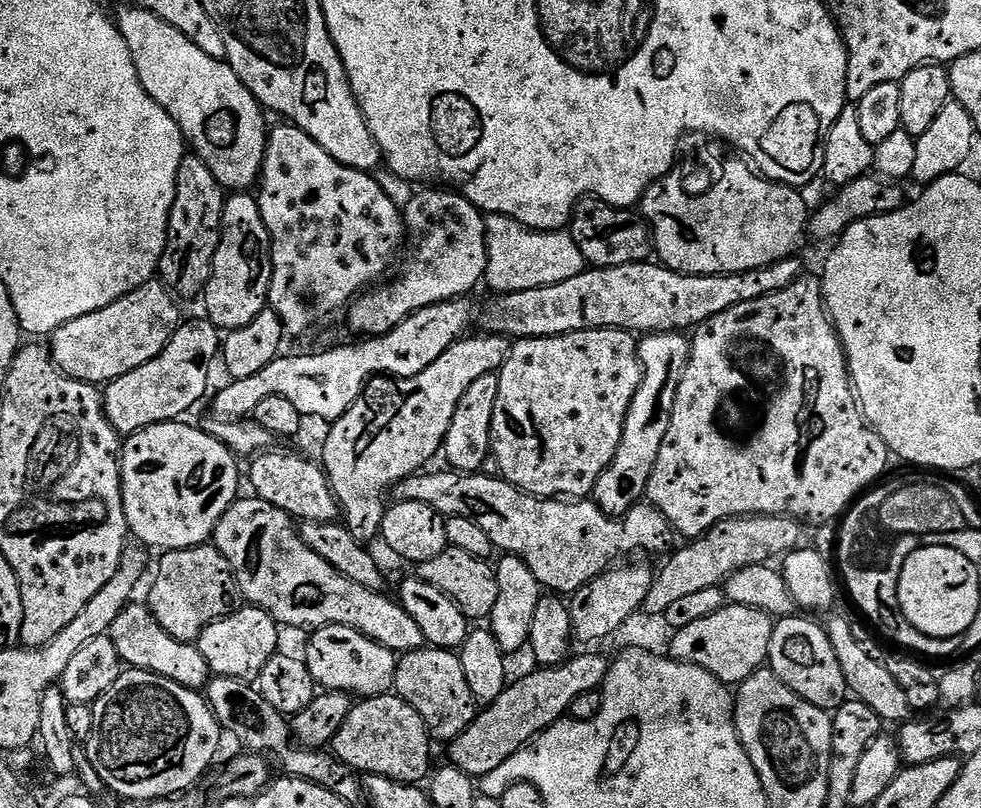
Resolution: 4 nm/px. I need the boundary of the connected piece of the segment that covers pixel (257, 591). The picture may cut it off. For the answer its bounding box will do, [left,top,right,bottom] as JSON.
[211,498,426,654]

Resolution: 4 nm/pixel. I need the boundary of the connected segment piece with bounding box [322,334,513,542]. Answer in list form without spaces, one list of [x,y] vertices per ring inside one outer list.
[[[469,335],[450,346],[450,350],[446,350],[438,362],[430,362],[422,374],[405,380],[369,380],[351,410],[329,427],[332,429],[324,440],[322,467],[340,504],[343,523],[356,540],[377,539],[386,507],[384,495],[387,492],[389,495],[390,489],[408,476],[423,473],[431,465],[428,463],[441,455],[462,394],[466,394],[478,378],[491,372],[499,373],[508,361],[513,345],[509,337],[479,335]]]

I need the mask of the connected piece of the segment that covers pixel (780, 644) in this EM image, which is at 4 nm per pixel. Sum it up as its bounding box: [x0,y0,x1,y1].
[767,614,849,713]

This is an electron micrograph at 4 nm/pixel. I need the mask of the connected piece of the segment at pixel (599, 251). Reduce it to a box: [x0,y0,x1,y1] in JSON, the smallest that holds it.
[570,200,654,268]

